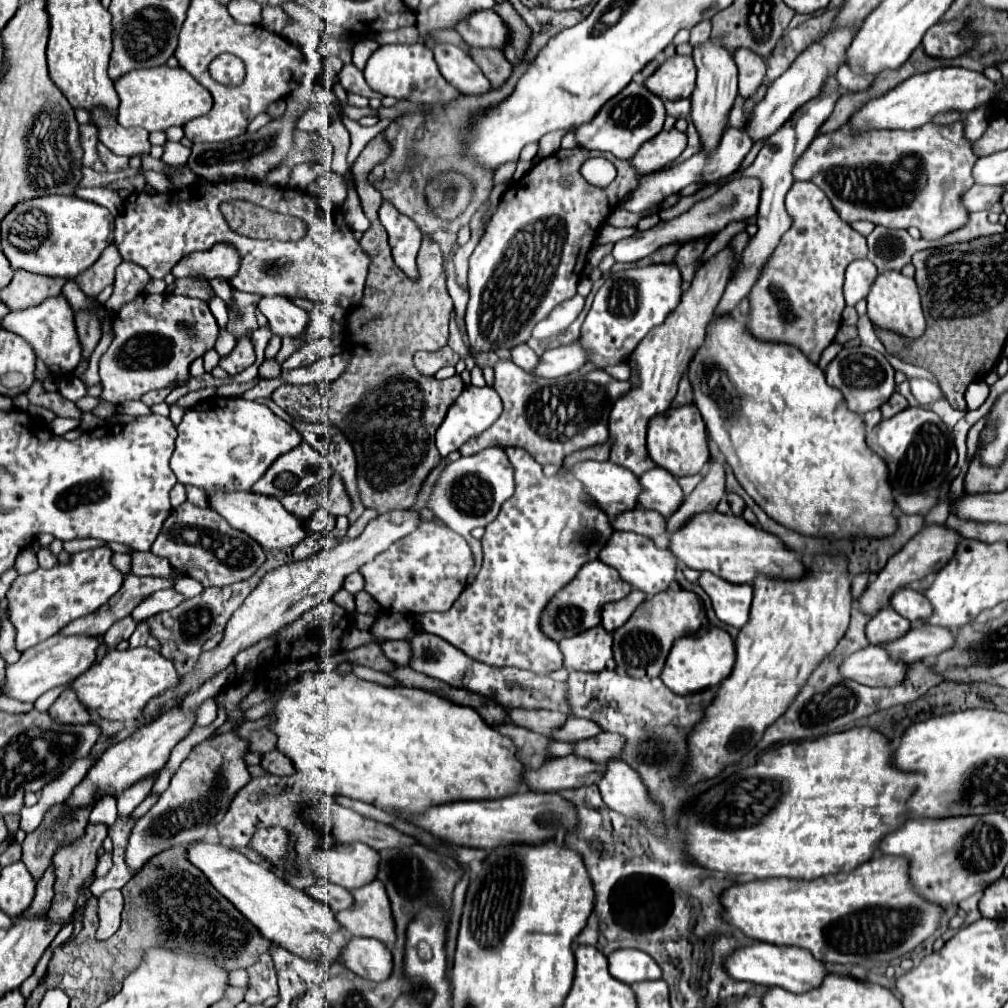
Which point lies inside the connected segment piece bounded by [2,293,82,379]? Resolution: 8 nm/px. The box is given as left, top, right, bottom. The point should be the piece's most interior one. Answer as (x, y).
(49, 327)

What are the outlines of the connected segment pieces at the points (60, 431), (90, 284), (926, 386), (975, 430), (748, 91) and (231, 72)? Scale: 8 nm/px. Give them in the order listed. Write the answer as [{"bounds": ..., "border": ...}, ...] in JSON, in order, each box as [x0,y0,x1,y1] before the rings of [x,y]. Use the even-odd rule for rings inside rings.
[{"bounds":[50,417,80,435],"border":[[[56,417],[52,423],[50,423],[50,427],[52,427],[52,431],[56,433],[56,435],[64,435],[64,433],[68,433],[70,429],[76,429],[80,423],[76,421],[76,419],[64,419],[64,417]]]},{"bounds":[74,243,122,295],"border":[[[110,243],[108,249],[102,253],[100,261],[94,263],[90,269],[82,271],[74,279],[80,283],[80,289],[86,295],[98,295],[106,285],[114,283],[114,273],[120,263],[122,263],[122,255],[118,253],[118,247]]]},{"bounds":[908,377,942,405],"border":[[[912,377],[912,379],[908,379],[908,383],[910,383],[910,391],[912,391],[912,395],[916,397],[916,401],[918,401],[920,405],[928,405],[928,403],[936,401],[936,399],[942,395],[940,387],[938,387],[936,383],[928,381],[928,379]]]},{"bounds":[966,413,990,459],"border":[[[987,413],[982,419],[980,419],[980,421],[978,421],[974,426],[972,426],[972,428],[968,432],[966,443],[969,459],[972,459],[975,455],[976,447],[979,441],[979,434],[985,427],[989,414],[990,413]]]},{"bounds":[734,47,766,99],"border":[[[738,47],[734,51],[734,59],[738,65],[738,91],[744,99],[748,99],[750,95],[754,95],[766,75],[764,59],[746,47]]]},{"bounds":[210,53,246,85],"border":[[[222,53],[218,55],[212,63],[210,63],[210,75],[214,81],[222,83],[222,85],[240,85],[246,77],[246,69],[244,69],[244,63],[236,57],[236,55],[230,55],[230,53]]]}]

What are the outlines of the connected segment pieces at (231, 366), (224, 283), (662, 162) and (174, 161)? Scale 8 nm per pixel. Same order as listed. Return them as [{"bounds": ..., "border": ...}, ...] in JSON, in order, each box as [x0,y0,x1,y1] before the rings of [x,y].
[{"bounds":[220,335,254,375],"border":[[[242,335],[236,341],[236,347],[232,349],[230,355],[220,357],[220,367],[228,373],[228,375],[236,375],[240,371],[244,371],[246,367],[250,367],[254,363],[254,347],[252,347],[252,339],[250,335]]]},{"bounds":[210,277,230,305],"border":[[[218,277],[218,279],[212,279],[210,285],[212,285],[214,291],[220,293],[220,297],[222,297],[222,299],[226,301],[226,305],[228,305],[228,303],[230,303],[230,285],[228,285],[228,279]]]},{"bounds":[630,129,686,175],"border":[[[678,129],[672,131],[660,131],[656,137],[646,141],[636,155],[630,159],[630,165],[636,169],[638,175],[654,173],[658,169],[664,169],[674,159],[680,157],[680,153],[686,149],[686,135]]]},{"bounds":[162,143,190,165],"border":[[[166,143],[164,145],[164,155],[162,159],[168,163],[168,165],[186,165],[190,157],[190,149],[184,147],[182,143]]]}]

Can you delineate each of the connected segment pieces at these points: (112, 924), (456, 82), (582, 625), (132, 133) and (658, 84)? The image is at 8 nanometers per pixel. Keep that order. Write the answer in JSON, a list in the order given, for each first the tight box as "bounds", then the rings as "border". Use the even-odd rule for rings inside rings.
[{"bounds":[96,889,122,939],"border":[[[118,889],[106,891],[98,897],[99,926],[96,939],[108,939],[120,927],[122,913],[122,893]]]},{"bounds":[434,43,490,93],"border":[[[438,43],[434,47],[434,59],[442,77],[458,91],[486,93],[490,89],[490,81],[484,77],[482,69],[460,47],[452,43]]]},{"bounds":[542,559,632,641],"border":[[[598,559],[590,561],[576,573],[574,581],[570,581],[564,589],[560,589],[554,595],[554,599],[550,601],[548,609],[544,609],[542,629],[554,641],[560,641],[564,637],[574,637],[574,635],[582,633],[584,629],[592,629],[592,627],[600,625],[602,607],[606,603],[610,603],[610,601],[624,599],[630,591],[632,591],[632,587],[626,585],[626,581],[620,579],[620,575],[618,575],[618,571],[614,567],[604,565]]]},{"bounds":[90,107,150,155],"border":[[[96,107],[90,113],[92,121],[98,127],[98,139],[116,155],[136,155],[136,153],[148,153],[150,141],[148,131],[140,127],[124,129],[114,113],[108,113],[108,109]]]},{"bounds":[644,55,696,99],"border":[[[674,55],[666,59],[644,85],[660,99],[684,99],[690,97],[696,87],[696,65],[692,55]]]}]

